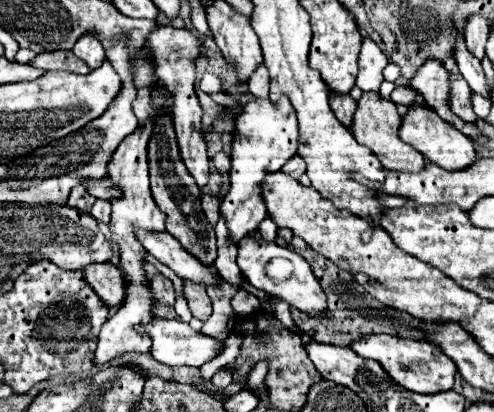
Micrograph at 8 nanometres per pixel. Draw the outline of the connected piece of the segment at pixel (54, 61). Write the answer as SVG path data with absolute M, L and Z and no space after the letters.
M46 52L46 54L38 54L32 62L32 66L40 68L40 70L66 70L66 72L74 72L74 74L88 74L90 68L82 62L76 60L76 56L72 52Z

